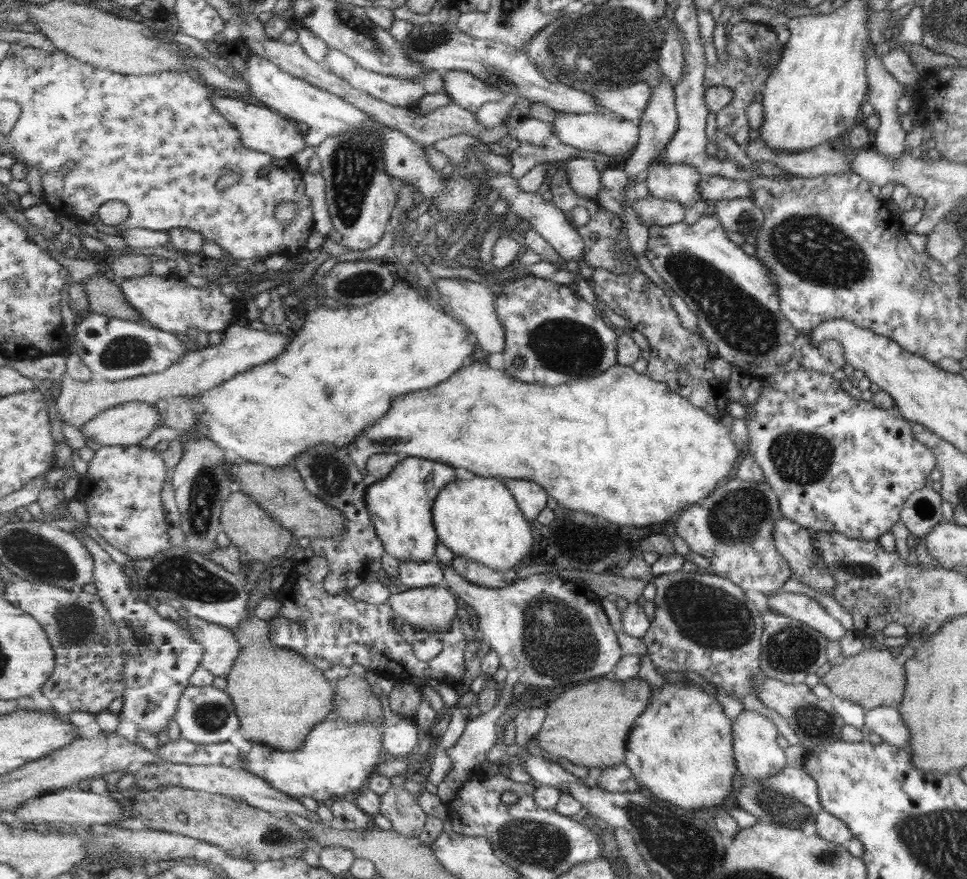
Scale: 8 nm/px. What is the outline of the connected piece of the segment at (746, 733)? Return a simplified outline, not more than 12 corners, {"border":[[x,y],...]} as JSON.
{"border":[[735,718],[740,776],[765,782],[786,766],[772,720]]}

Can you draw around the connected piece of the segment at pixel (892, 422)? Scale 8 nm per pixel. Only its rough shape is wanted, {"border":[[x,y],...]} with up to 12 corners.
{"border":[[777,369],[727,404],[782,517],[876,540],[935,466],[897,407]]}

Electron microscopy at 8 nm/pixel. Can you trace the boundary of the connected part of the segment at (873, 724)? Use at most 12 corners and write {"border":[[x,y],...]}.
{"border":[[896,707],[866,708],[863,724],[883,742],[911,738]]}

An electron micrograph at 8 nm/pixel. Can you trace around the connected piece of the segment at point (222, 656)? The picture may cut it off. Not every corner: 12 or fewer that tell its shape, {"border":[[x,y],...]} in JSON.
{"border":[[193,614],[187,624],[205,645],[201,666],[229,675],[243,647],[235,630]]}

